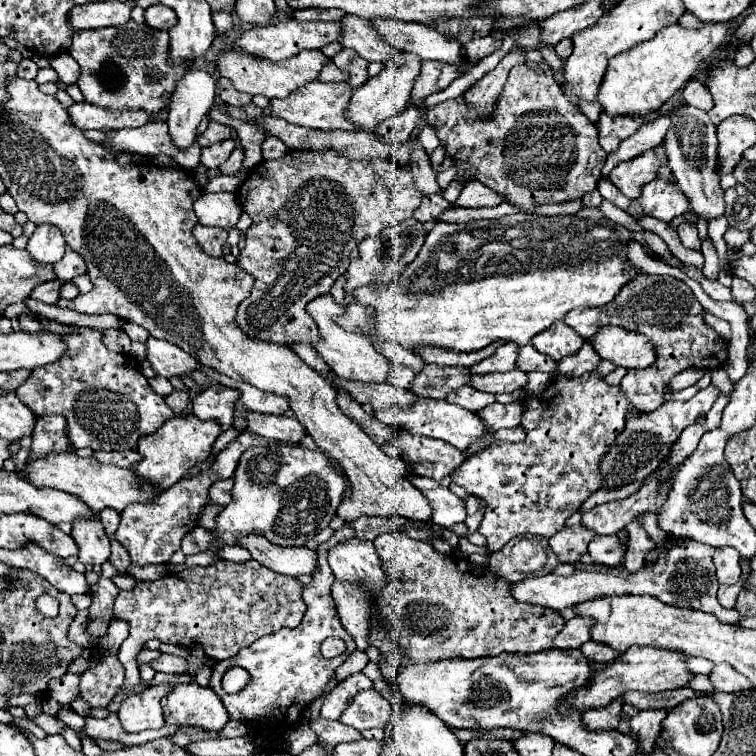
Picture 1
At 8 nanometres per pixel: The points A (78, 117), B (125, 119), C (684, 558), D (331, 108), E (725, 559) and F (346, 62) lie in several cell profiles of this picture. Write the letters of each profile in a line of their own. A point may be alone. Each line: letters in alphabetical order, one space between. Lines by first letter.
A B
C
D
E
F

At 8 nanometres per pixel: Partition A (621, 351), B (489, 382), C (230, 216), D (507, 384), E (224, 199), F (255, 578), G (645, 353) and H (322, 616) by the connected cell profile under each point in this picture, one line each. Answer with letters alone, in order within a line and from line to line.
A G
B D
C E
F
H

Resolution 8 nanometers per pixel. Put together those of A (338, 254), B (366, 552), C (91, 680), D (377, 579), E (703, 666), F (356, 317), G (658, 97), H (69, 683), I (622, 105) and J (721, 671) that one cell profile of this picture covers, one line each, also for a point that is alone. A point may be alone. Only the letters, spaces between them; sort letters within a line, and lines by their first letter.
A
B D
C
E
F
G I
H
J

